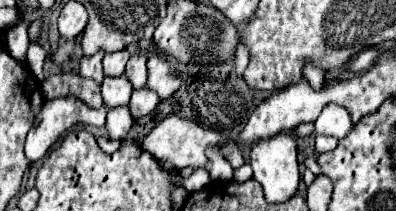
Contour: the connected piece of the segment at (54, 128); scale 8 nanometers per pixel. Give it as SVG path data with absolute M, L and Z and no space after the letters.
M74 96L46 100L44 108L36 116L34 126L26 136L26 156L32 162L44 158L52 144L74 124L104 126L106 112L108 112L106 106L102 106L100 110L92 110Z

